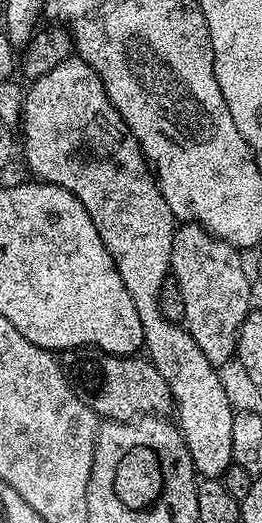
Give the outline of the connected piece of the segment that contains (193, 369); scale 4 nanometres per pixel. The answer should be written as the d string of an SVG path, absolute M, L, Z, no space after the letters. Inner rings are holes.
M70 56L67 60L63 60L63 64L55 64L55 68L51 68L51 72L47 72L47 76L39 76L28 83L25 90L23 112L21 113L20 129L22 131L25 130L25 166L33 173L30 175L34 179L43 182L54 182L56 186L67 188L79 200L79 204L83 204L83 208L87 208L87 216L91 216L91 224L95 224L95 232L99 232L99 236L103 240L107 252L111 252L111 260L115 260L115 268L119 272L119 276L123 276L123 284L127 284L127 293L131 296L131 300L135 300L135 312L139 312L139 324L143 324L143 336L145 337L144 353L147 355L149 361L155 364L155 368L159 368L159 372L163 372L163 380L167 380L167 388L171 388L175 415L177 414L175 422L182 436L185 437L187 452L193 461L194 471L201 478L220 479L221 475L227 472L227 468L234 465L231 428L235 406L229 403L229 394L225 391L225 386L221 383L220 376L217 375L220 374L218 367L213 366L211 360L207 360L207 356L203 356L203 351L199 348L199 344L195 344L195 340L189 335L184 325L167 320L167 316L163 316L163 312L159 308L161 289L171 274L169 265L171 264L171 240L173 239L173 231L175 229L175 219L171 208L167 208L167 200L163 200L163 196L159 192L156 178L150 173L151 167L146 162L144 154L141 153L141 145L138 144L135 136L127 128L123 116L119 116L119 112L111 104L111 100L99 80L95 68L91 68L84 60L76 56Z

